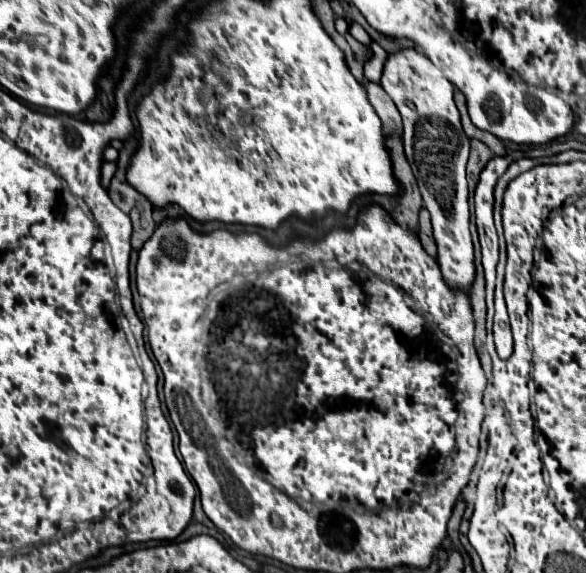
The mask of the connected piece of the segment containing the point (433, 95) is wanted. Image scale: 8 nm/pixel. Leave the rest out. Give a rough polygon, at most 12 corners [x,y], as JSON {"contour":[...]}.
{"contour":[[423,53],[381,87],[431,213],[449,287],[475,279],[455,87]]}

